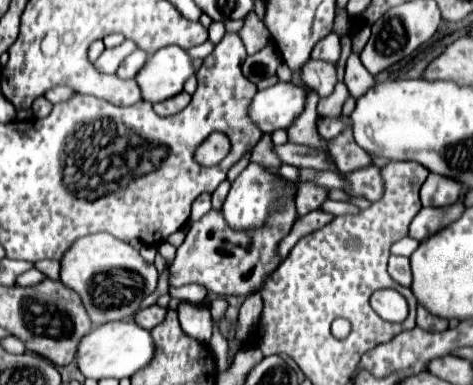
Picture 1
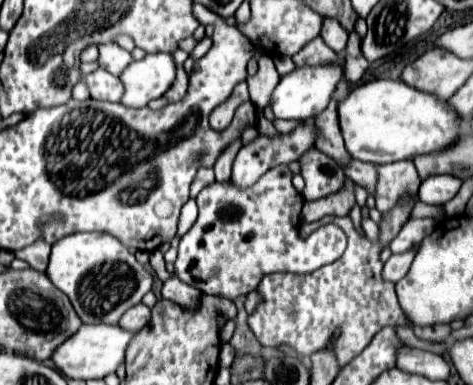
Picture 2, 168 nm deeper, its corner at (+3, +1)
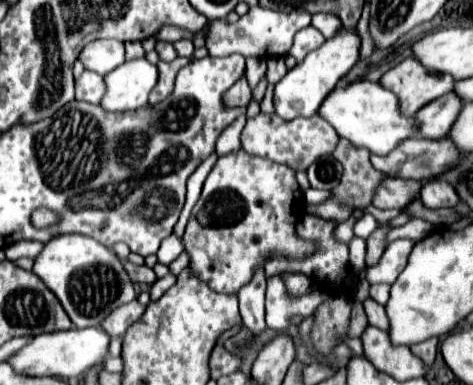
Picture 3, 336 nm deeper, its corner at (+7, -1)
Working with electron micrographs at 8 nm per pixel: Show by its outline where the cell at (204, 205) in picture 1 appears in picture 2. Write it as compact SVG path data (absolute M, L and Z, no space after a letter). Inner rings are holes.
M188 200L182 208L182 214L180 214L180 222L178 222L178 238L182 238L190 228L192 224L196 222L196 216L198 216L198 208L196 208L196 200Z

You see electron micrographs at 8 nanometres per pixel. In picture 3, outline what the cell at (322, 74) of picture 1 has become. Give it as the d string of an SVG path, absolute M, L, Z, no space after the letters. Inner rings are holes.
M308 26L296 34L290 56L294 56L296 62L302 62L312 50L320 48L322 44L324 44L324 36L314 26Z

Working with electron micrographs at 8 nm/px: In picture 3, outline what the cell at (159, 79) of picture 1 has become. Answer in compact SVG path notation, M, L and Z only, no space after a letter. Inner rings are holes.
M146 58L130 60L106 74L106 96L102 108L108 112L136 110L148 104L148 94L158 82L158 68Z

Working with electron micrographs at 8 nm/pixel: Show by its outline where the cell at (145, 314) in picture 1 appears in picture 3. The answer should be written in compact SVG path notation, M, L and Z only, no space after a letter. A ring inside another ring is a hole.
M134 300L134 302L130 302L130 304L124 304L124 306L116 308L116 310L102 322L102 330L108 332L112 338L114 338L114 336L122 336L122 334L128 330L128 326L132 326L132 322L138 322L138 320L140 320L140 316L144 314L144 310L146 310L146 308L144 308L138 300Z

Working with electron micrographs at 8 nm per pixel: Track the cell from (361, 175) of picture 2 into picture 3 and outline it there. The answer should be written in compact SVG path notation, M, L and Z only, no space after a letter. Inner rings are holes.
M384 178L372 196L372 206L376 208L398 208L408 202L408 186L420 192L420 182L400 182L400 178Z

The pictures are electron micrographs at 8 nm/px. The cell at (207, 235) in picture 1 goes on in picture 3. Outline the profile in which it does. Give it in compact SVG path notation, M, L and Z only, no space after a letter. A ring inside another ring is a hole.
M242 150L218 158L182 236L190 256L190 272L214 292L238 294L252 280L256 268L272 258L314 256L318 242L296 236L298 214L302 214L302 192L292 168L246 156Z

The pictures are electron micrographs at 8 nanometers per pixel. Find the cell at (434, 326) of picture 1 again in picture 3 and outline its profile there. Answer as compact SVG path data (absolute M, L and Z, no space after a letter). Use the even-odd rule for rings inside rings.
M428 338L428 340L424 340L424 342L418 342L418 344L414 344L410 350L418 356L418 358L422 358L428 366L434 362L434 358L436 358L436 350L438 350L438 338Z

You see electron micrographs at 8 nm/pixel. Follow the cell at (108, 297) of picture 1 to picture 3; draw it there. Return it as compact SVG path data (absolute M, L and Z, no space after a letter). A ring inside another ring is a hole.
M84 234L52 238L34 260L34 274L56 294L76 328L100 326L114 308L136 300L134 284L122 260L110 248Z

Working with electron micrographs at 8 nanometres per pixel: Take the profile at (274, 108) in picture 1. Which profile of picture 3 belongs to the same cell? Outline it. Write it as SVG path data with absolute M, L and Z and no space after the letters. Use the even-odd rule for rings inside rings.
M340 30L336 38L326 40L318 50L308 54L304 62L296 64L288 74L274 86L274 110L282 120L294 120L298 116L312 116L318 112L324 98L334 90L336 82L348 74L348 70L358 62L360 40L356 30Z

